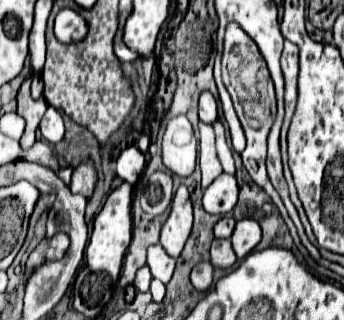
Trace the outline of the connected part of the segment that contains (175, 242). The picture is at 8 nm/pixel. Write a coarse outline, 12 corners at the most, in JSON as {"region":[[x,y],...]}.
{"region":[[188,189],[174,193],[160,243],[170,257],[182,253],[192,229]]}

